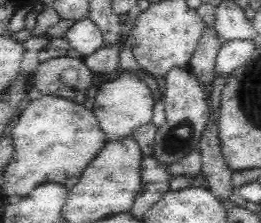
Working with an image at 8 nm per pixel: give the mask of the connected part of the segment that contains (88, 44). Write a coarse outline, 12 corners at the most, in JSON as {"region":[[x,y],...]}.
{"region":[[88,16],[59,38],[86,57],[105,44],[102,31]]}

